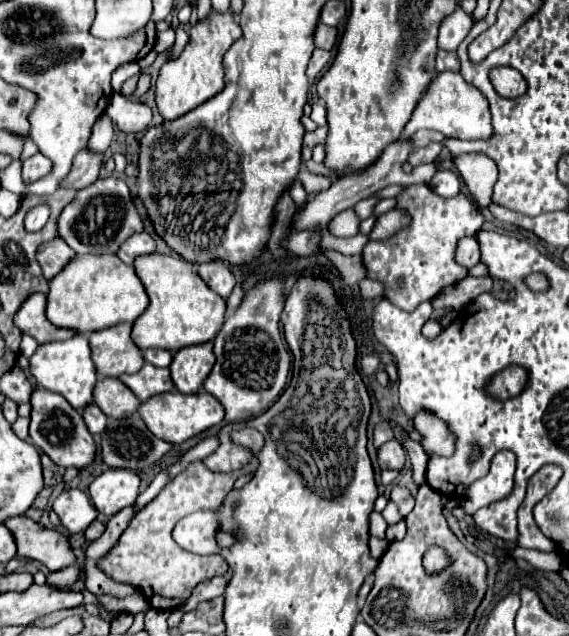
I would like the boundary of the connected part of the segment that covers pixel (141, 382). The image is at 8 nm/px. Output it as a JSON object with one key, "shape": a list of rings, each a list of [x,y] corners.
{"shape":[[[146,364],[142,370],[138,370],[136,374],[122,374],[120,380],[144,402],[156,394],[164,394],[164,392],[172,392],[176,390],[170,378],[170,370],[168,368],[158,368],[152,364]]]}

